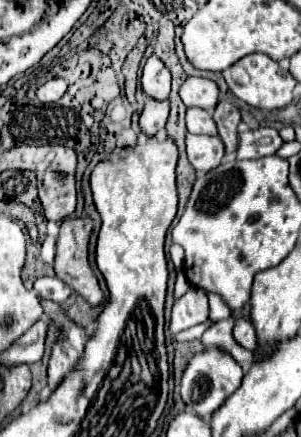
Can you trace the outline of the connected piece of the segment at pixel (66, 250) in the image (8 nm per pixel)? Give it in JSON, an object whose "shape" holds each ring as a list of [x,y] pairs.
{"shape":[[[67,218],[61,222],[55,254],[55,274],[79,296],[83,296],[91,306],[99,306],[99,302],[103,300],[103,292],[87,260],[91,230],[91,218]]]}

